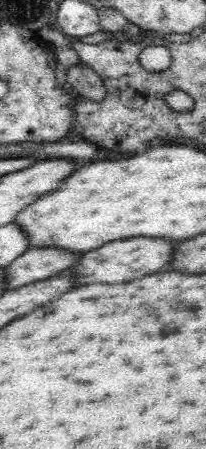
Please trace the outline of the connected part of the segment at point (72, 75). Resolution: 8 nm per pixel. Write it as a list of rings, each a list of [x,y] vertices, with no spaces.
[[[81,61],[69,67],[66,78],[72,87],[73,95],[82,95],[91,101],[101,101],[105,97],[106,88],[102,79]]]

